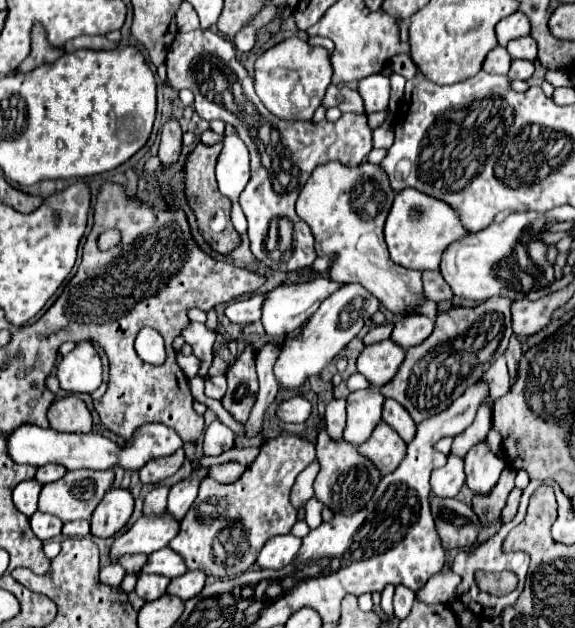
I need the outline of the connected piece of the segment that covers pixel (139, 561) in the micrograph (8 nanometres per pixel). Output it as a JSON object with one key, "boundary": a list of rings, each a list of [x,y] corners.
{"boundary":[[[131,554],[131,556],[119,558],[119,564],[127,570],[127,574],[137,574],[145,562],[147,562],[145,554]]]}

